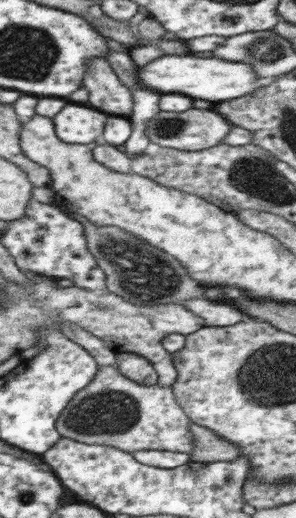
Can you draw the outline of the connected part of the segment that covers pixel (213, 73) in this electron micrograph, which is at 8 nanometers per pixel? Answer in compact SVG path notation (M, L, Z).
M194 54L162 55L157 58L157 60L145 64L145 66L137 66L137 68L135 68L135 78L137 78L137 82L139 82L141 86L151 88L151 90L157 90L157 92L163 92L165 94L167 94L167 92L185 94L185 96L189 96L192 99L208 100L214 104L221 101L236 99L245 96L245 94L252 93L257 89L265 88L257 87L259 75L255 75L255 71L253 71L251 64L246 64L246 62L227 62L226 60L215 57L195 57Z

